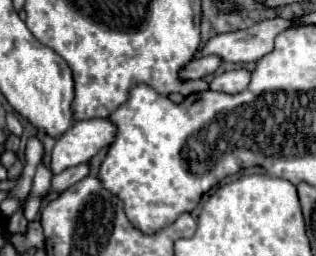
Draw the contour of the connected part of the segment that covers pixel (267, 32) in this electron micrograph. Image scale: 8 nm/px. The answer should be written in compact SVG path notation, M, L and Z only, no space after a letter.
M274 17L260 21L244 31L216 35L206 43L202 55L218 55L230 63L258 61L274 49L274 37L284 29L290 29L292 25L294 21Z

